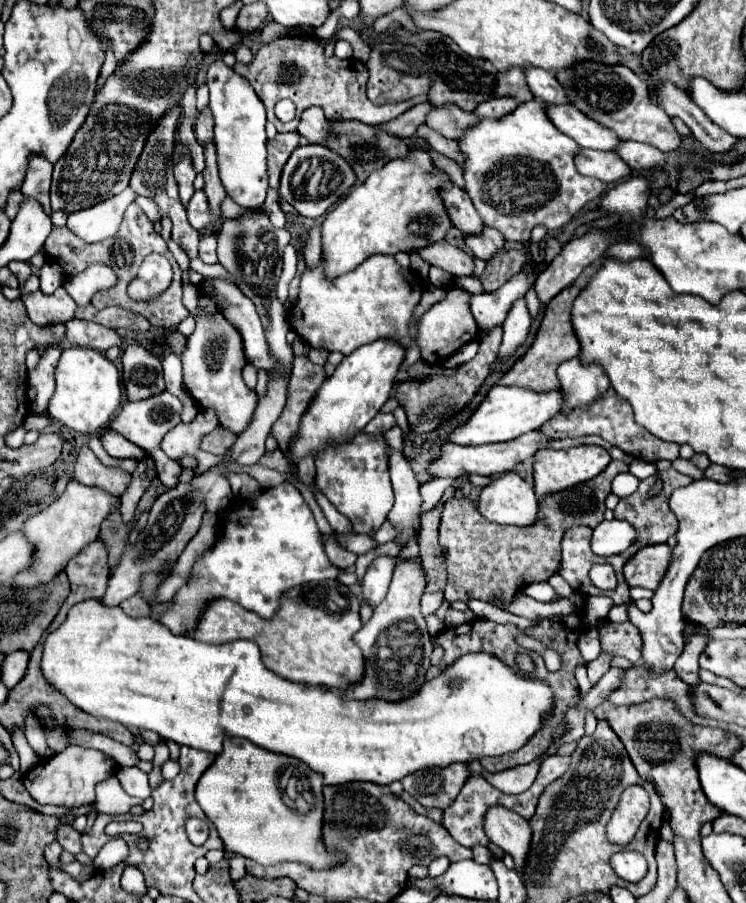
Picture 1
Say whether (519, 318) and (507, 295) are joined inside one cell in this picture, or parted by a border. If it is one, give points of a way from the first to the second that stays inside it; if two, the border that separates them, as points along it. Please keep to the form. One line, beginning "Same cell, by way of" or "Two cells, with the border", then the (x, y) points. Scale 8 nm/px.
Two cells, with the border (501, 326), (504, 320), (506, 320), (514, 302), (524, 297)

